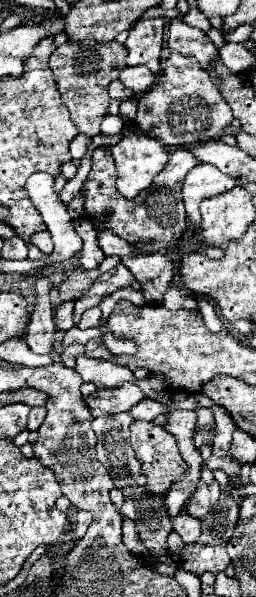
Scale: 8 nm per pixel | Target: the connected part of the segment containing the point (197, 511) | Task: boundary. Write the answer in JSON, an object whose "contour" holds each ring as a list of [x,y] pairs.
{"contour":[[[200,482],[196,486],[196,492],[188,498],[184,510],[188,516],[192,518],[202,518],[206,516],[212,506],[218,502],[218,496],[220,496],[220,486],[218,482],[212,482],[212,484],[206,484],[206,482]]]}

